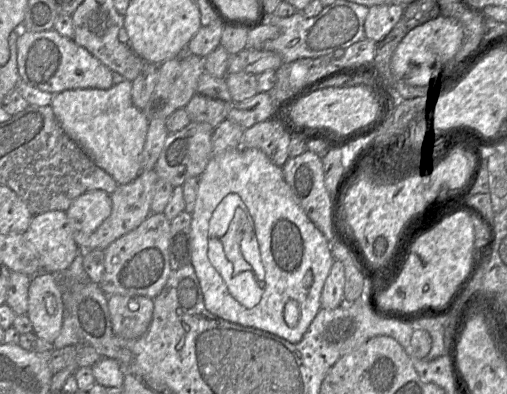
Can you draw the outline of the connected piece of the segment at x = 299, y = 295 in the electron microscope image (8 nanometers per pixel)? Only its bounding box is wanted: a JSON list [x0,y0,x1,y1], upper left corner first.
[190,146,333,344]

